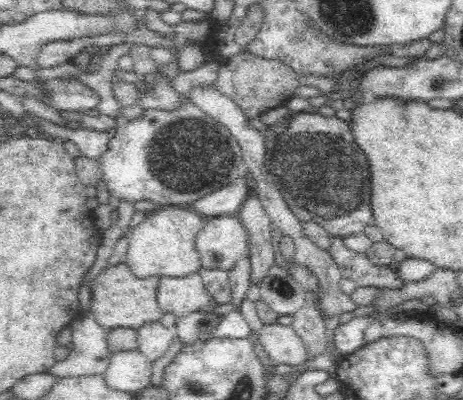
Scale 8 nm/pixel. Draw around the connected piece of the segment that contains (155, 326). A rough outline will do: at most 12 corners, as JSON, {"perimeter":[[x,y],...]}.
{"perimeter":[[160,321],[137,329],[139,351],[151,362],[166,354],[176,336]]}

